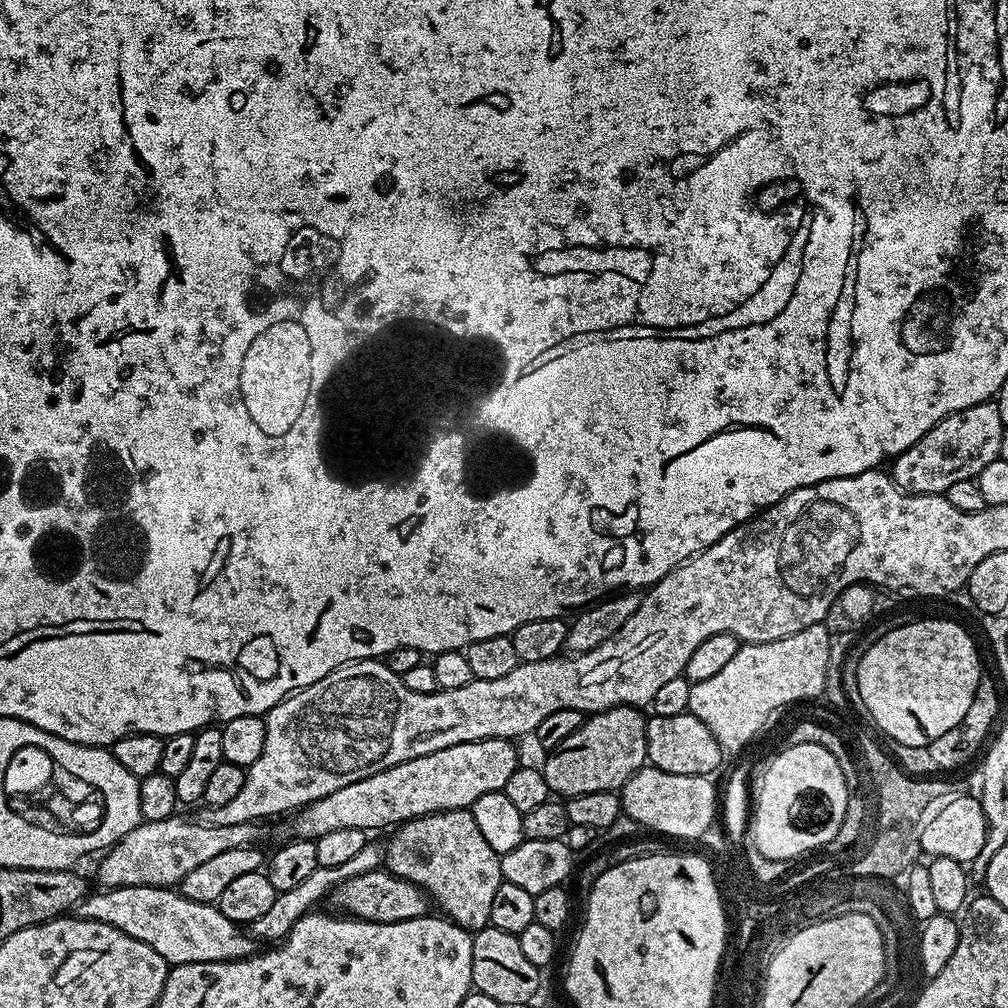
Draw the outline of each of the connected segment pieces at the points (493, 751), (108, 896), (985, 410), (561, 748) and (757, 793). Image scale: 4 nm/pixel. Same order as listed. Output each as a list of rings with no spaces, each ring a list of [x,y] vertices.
[[[475,740],[434,750],[434,754],[422,754],[422,758],[410,758],[398,766],[370,774],[362,782],[350,782],[350,786],[342,786],[342,790],[334,790],[334,794],[326,794],[326,798],[318,798],[299,809],[291,817],[291,835],[297,840],[315,841],[322,834],[330,834],[330,830],[391,829],[435,812],[471,809],[482,794],[503,792],[510,774],[518,766],[516,746],[510,740]]]
[[[122,886],[89,891],[88,897],[78,902],[74,915],[83,920],[106,922],[138,942],[146,942],[150,950],[158,950],[170,965],[190,962],[222,962],[241,960],[254,956],[258,951],[257,941],[248,935],[241,925],[236,924],[216,904],[194,902],[186,898],[175,887]]]
[[[994,402],[966,406],[966,410],[958,410],[935,424],[921,440],[914,442],[914,446],[895,457],[890,464],[892,480],[909,494],[946,494],[954,482],[975,480],[983,468],[990,466],[990,462],[1001,459],[1004,432],[1006,426]]]
[[[623,704],[589,715],[584,724],[578,726],[570,738],[563,740],[549,755],[552,757],[542,764],[549,793],[560,798],[571,798],[578,794],[616,792],[623,788],[638,769],[645,767],[648,759],[648,722],[645,713],[640,712],[643,711],[639,707]]]
[[[788,744],[784,746],[777,756],[772,756],[768,760],[768,765],[764,769],[757,771],[750,780],[750,801],[756,806],[757,815],[755,817],[755,835],[760,844],[760,848],[765,848],[768,856],[780,856],[785,862],[795,861],[795,856],[807,857],[814,846],[822,846],[823,841],[830,841],[841,835],[840,827],[844,824],[844,819],[848,816],[848,779],[849,777],[842,770],[842,767],[835,760],[834,754],[829,749],[814,744]]]

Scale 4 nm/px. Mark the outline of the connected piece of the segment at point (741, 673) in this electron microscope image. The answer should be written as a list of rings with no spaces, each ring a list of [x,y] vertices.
[[[823,623],[806,626],[806,630],[798,630],[798,634],[790,634],[774,642],[741,643],[738,654],[734,654],[734,658],[730,658],[730,663],[718,670],[718,674],[706,678],[706,682],[692,684],[688,711],[706,722],[723,751],[736,752],[742,749],[767,724],[772,712],[786,707],[787,704],[796,704],[799,700],[812,700],[815,696],[820,698],[825,695],[832,635]]]

